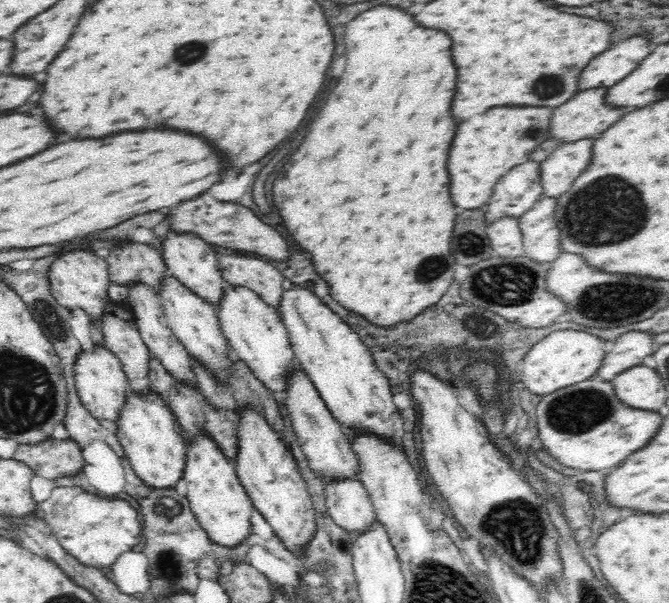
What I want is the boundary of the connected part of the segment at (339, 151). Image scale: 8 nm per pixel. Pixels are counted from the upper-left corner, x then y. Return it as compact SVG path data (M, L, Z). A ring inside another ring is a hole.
M376 4L366 12L356 14L352 22L346 26L346 68L342 76L338 78L336 86L330 90L324 106L312 120L304 142L300 144L298 152L292 156L292 160L282 168L274 182L274 202L286 220L286 226L294 240L302 244L306 250L310 250L316 258L316 268L320 274L326 276L326 280L332 284L331 291L334 298L342 303L342 306L358 312L372 323L382 326L392 326L402 323L417 316L428 304L438 302L441 296L450 288L454 280L454 263L457 262L452 251L452 236L456 220L461 210L456 212L456 206L450 196L450 174L448 174L448 156L450 148L458 130L458 122L452 114L452 102L456 98L456 86L458 86L458 68L452 58L452 38L448 32L438 28L428 28L416 22L417 15L410 14L398 6L392 4Z

